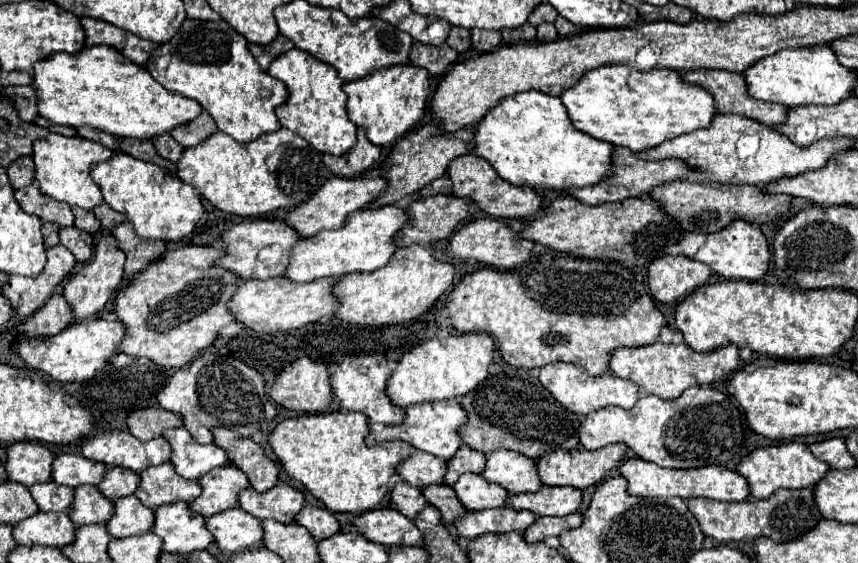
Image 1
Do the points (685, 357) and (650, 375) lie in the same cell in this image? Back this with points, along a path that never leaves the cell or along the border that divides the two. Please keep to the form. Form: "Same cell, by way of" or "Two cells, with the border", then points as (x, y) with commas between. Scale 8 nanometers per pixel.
Same cell, by way of (678, 365), (660, 364)

